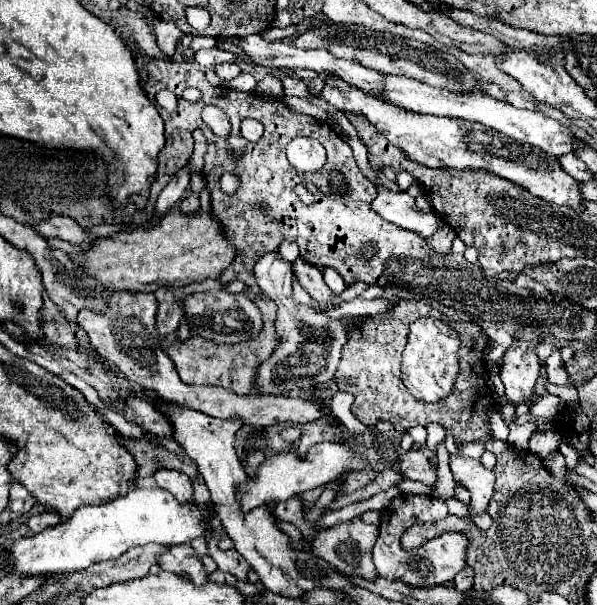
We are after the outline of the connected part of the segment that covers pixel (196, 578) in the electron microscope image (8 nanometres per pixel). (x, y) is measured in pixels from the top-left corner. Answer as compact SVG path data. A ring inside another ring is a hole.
M191 542L173 546L171 550L163 552L159 556L159 566L163 570L167 570L167 572L173 572L173 574L187 572L195 586L201 586L201 584L205 584L209 580L209 572L205 570L201 558L195 554Z

